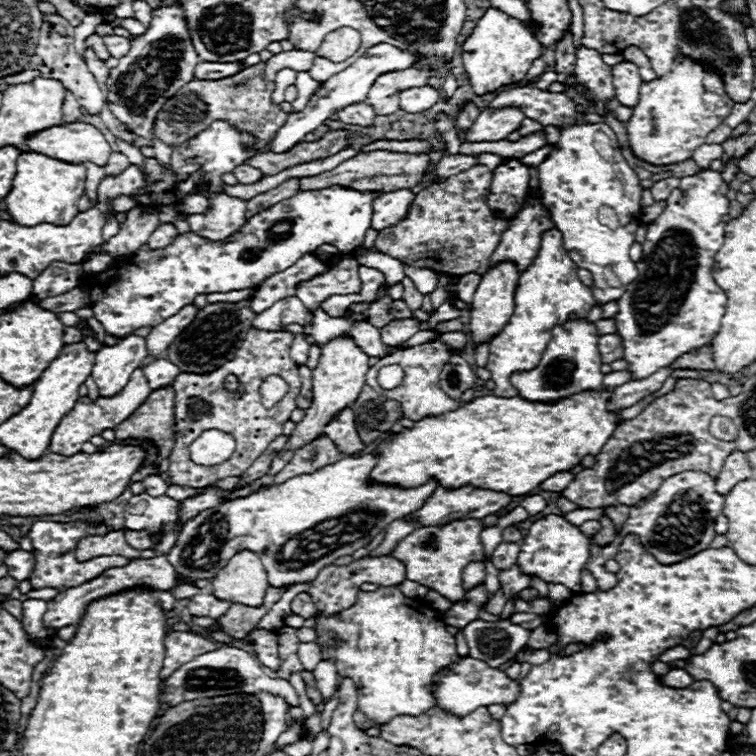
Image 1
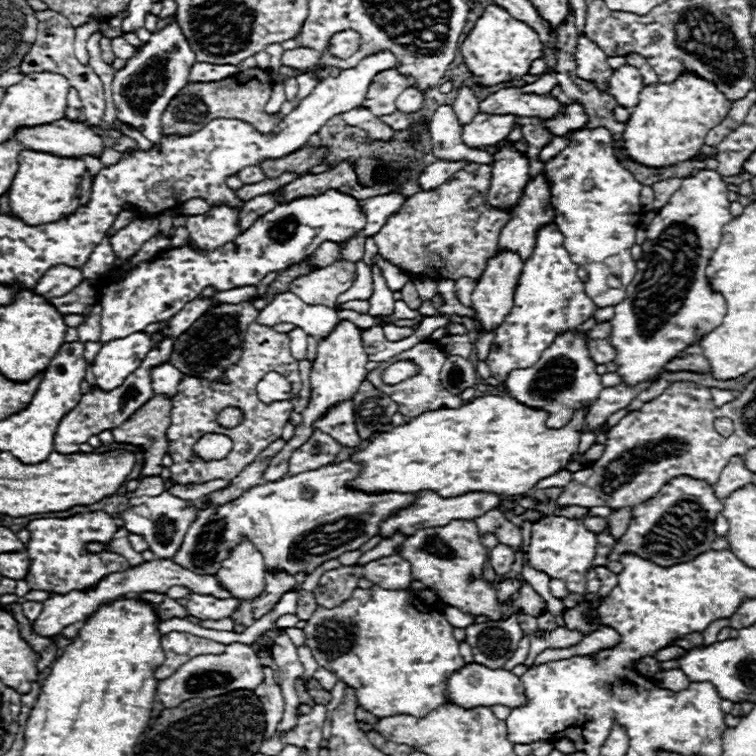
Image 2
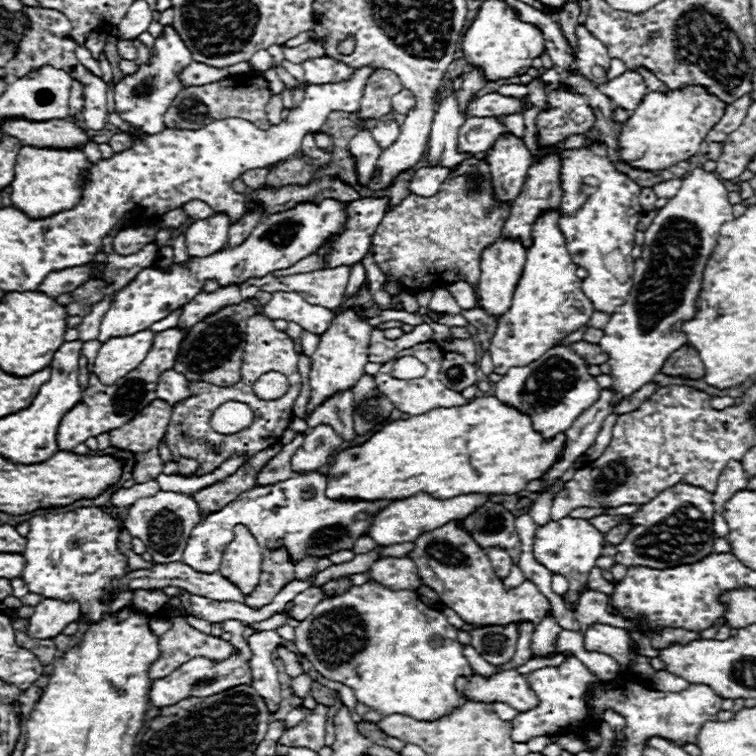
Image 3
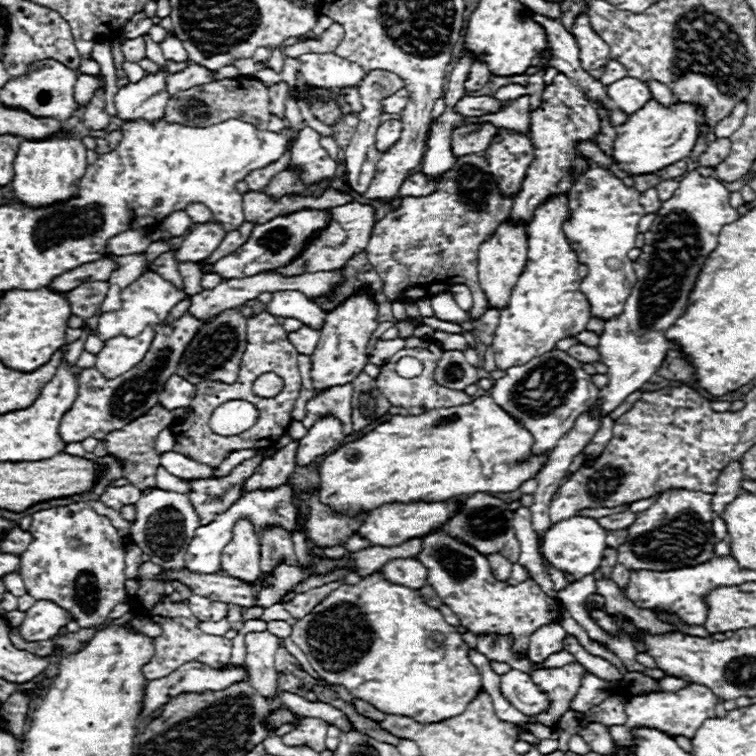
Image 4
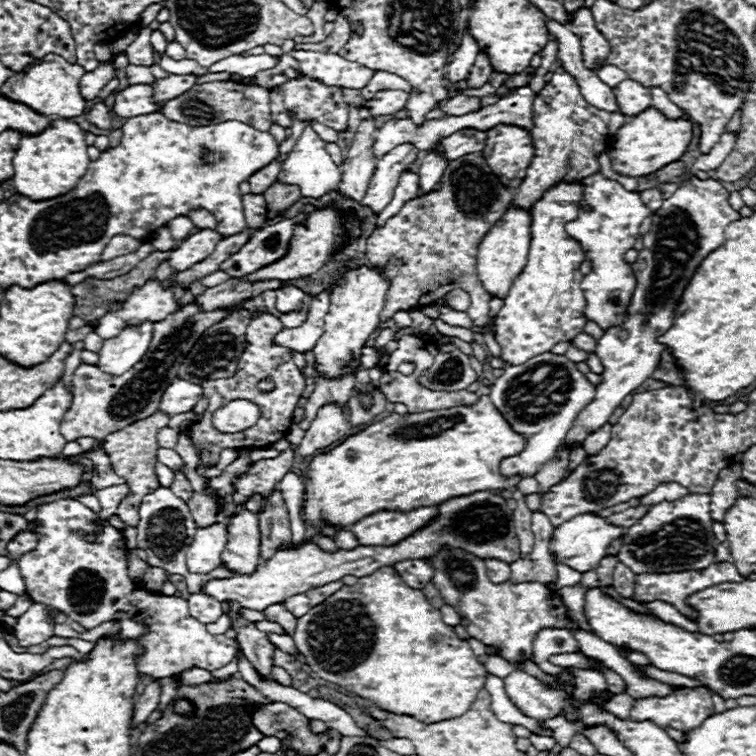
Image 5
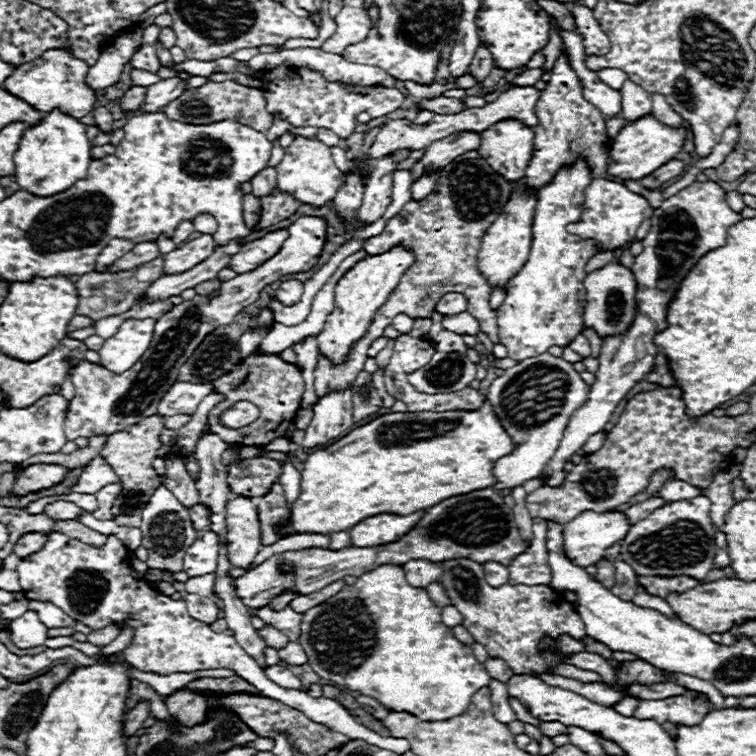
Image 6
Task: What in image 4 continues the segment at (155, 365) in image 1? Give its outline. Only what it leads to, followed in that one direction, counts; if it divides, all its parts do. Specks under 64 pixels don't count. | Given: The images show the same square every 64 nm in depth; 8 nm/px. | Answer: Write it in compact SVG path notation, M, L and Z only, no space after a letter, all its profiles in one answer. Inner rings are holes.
M170 376L168 382L164 384L164 390L160 392L160 404L168 410L186 408L190 404L192 396L196 396L194 384L190 384L188 380L184 380L180 376Z

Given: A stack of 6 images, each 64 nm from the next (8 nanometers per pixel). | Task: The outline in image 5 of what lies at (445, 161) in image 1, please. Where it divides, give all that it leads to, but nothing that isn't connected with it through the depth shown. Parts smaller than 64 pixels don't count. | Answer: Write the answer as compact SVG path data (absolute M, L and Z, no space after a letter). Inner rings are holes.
M404 172L404 176L400 176L400 184L396 186L396 196L386 206L386 210L378 216L378 224L376 226L384 224L384 220L394 216L404 206L404 202L416 198L418 190L420 190L420 176L416 172Z

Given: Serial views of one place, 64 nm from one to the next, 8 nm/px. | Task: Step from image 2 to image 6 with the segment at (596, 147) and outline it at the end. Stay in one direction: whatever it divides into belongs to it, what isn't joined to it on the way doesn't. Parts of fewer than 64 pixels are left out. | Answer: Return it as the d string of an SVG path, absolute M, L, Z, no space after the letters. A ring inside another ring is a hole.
M592 178L592 182L586 188L580 222L568 224L566 228L568 228L568 232L572 232L584 240L596 240L598 252L606 252L606 250L622 248L626 242L634 240L640 222L650 218L652 212L654 212L654 208L648 204L648 200L636 192L630 192L626 186L606 180L606 178ZM618 258L608 262L604 268L598 268L590 272L584 280L586 288L586 308L584 308L584 324L594 328L602 338L604 336L616 336L622 334L628 324L636 316L636 280L630 268L622 266Z

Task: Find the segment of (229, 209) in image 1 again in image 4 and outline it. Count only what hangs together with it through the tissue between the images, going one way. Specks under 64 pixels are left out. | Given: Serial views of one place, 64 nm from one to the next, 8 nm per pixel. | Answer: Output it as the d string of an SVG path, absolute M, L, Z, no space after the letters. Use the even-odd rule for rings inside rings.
M216 220L206 224L194 224L192 230L184 236L182 246L176 250L176 260L200 262L220 246L224 236L226 236L226 230Z

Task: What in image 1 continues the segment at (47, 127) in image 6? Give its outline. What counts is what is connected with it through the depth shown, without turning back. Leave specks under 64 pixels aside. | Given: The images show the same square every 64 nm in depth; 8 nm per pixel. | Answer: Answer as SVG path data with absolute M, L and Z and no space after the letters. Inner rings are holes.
M36 152L20 154L12 190L6 196L6 210L10 218L22 226L38 226L38 224L66 226L78 214L76 204L84 194L82 188L84 180L86 180L86 168L80 164L60 162Z

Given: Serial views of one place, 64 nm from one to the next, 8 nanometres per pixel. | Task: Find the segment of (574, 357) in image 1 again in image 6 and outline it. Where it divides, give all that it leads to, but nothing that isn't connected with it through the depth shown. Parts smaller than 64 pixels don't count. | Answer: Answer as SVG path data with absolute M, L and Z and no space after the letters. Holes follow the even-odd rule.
M544 352L544 356L534 356L532 360L520 362L492 380L486 398L496 410L496 416L500 416L500 422L504 422L504 428L508 428L512 440L516 440L516 452L500 458L494 464L492 472L496 472L496 478L500 478L496 488L516 488L542 474L544 466L558 450L570 416L588 400L588 388L590 386L580 378L570 362L548 352Z

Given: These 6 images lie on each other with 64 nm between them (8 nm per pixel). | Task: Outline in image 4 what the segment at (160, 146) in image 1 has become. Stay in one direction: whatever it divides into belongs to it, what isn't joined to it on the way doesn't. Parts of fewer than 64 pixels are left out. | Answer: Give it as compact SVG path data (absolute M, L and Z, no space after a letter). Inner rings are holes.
M166 34L166 38L160 42L160 48L162 48L162 54L166 60L170 62L188 62L188 52L184 50L182 42L174 36L174 34ZM158 68L158 72L148 72L138 82L130 82L118 90L114 96L118 118L122 120L146 120L150 124L164 118L164 110L168 100L172 98L166 90L166 68Z

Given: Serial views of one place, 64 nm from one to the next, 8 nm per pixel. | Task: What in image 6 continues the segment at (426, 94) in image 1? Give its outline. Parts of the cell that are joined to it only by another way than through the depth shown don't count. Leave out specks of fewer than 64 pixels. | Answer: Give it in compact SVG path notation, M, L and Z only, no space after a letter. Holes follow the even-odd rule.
M294 68L284 80L268 82L264 78L264 72L252 74L254 78L262 80L264 98L268 98L266 108L276 114L280 112L292 126L316 126L316 128L328 128L336 132L340 138L348 138L354 132L354 120L360 112L368 112L372 118L386 116L398 108L402 108L406 96L398 92L396 88L372 88L368 94L354 94L348 92L344 84L328 82L318 72L312 72L308 68Z

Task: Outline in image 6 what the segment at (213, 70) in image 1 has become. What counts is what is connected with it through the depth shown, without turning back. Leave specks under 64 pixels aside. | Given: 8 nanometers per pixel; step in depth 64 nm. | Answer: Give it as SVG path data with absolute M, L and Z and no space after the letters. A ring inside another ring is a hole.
M168 78L148 86L148 96L142 112L162 112L172 100L176 100L186 90L186 82L188 80L182 78Z

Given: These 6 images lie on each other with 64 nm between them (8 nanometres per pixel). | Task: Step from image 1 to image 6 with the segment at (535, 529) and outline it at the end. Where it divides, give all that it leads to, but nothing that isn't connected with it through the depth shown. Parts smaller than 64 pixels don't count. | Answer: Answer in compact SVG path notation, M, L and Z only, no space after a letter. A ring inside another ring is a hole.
M584 512L578 514L574 520L564 524L562 538L564 538L564 554L570 558L572 564L580 568L588 568L604 558L604 550L610 548L614 542L620 542L628 532L628 520L622 512Z

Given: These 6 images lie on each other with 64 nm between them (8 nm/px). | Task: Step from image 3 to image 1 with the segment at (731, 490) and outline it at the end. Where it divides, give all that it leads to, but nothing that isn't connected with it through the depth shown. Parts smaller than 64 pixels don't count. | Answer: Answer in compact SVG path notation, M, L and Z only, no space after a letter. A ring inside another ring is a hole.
M736 450L726 458L716 478L716 490L720 494L728 494L728 490L732 490L740 480L746 480L746 478L752 478L752 466L748 464L746 452Z

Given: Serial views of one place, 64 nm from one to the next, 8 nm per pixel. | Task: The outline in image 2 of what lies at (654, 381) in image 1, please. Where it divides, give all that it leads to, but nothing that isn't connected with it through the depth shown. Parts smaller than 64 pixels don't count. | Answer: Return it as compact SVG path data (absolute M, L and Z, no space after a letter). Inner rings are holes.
M646 380L642 384L636 386L626 386L626 384L618 384L614 388L604 388L600 392L600 398L594 402L594 406L590 408L588 414L588 424L592 424L596 428L596 424L602 424L610 414L626 408L640 392L644 392L646 388L652 386L652 380Z

